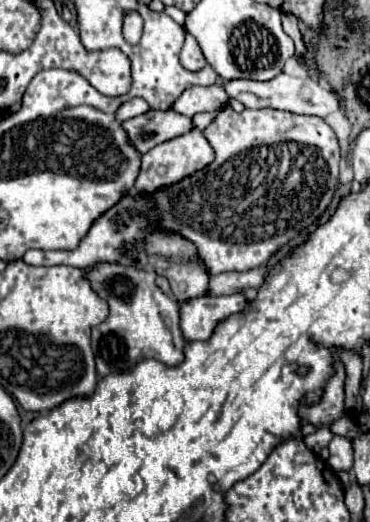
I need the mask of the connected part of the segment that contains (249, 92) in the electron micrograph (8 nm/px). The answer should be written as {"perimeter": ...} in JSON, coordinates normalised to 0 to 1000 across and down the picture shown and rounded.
{"perimeter":[[[749,144],[732,155],[668,155],[668,151],[635,151],[619,159],[603,159],[614,182],[624,190],[651,193],[668,209],[759,209],[803,220],[851,220],[851,224],[884,224],[905,213],[916,213],[916,190],[900,170],[857,159],[841,148],[786,148],[786,144]]]}

